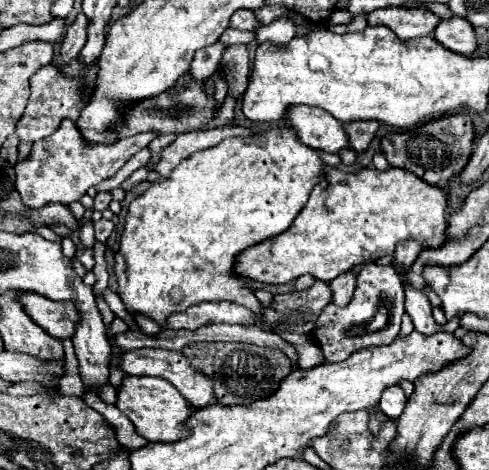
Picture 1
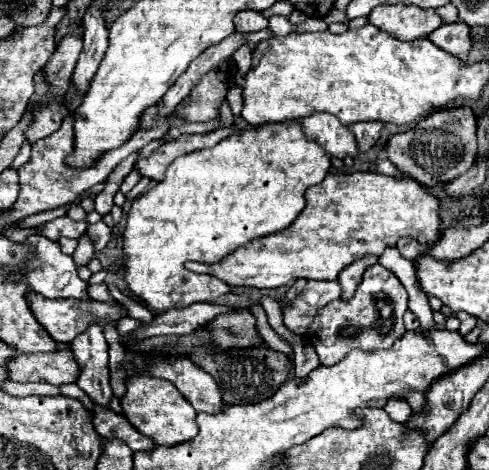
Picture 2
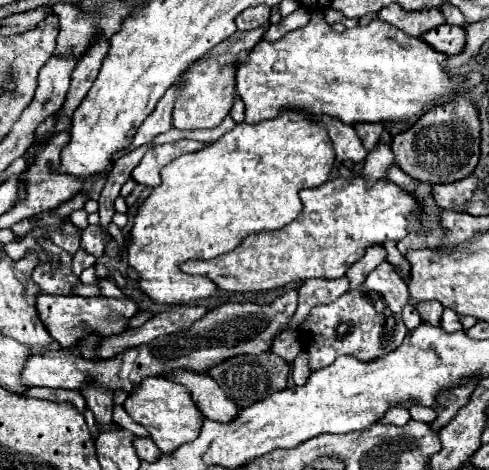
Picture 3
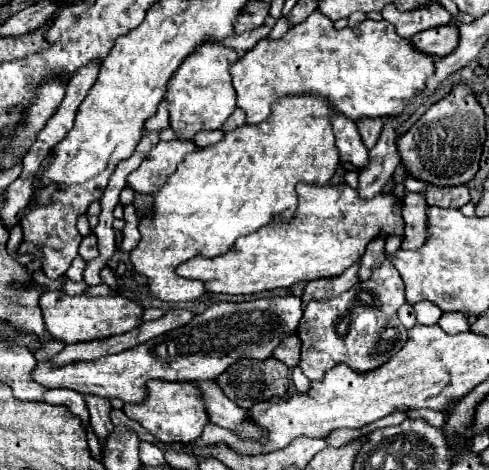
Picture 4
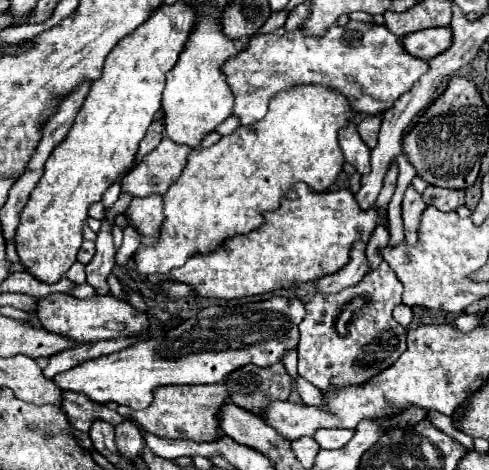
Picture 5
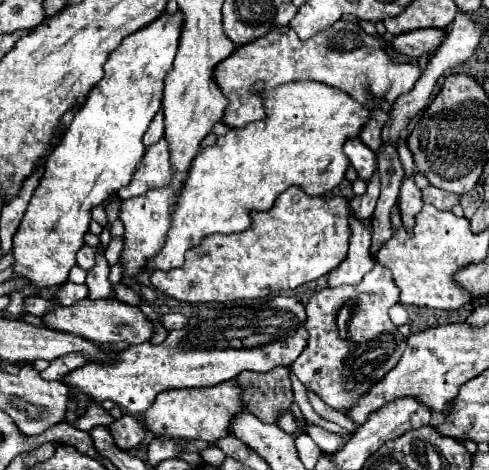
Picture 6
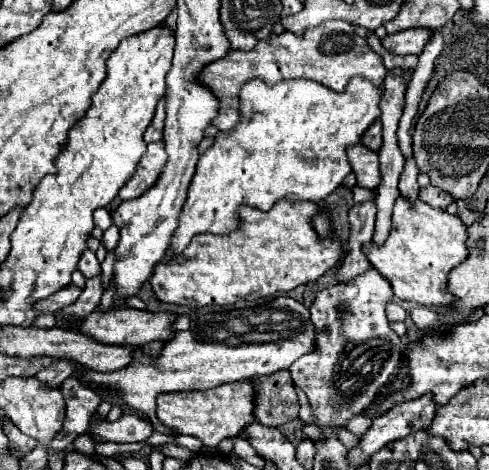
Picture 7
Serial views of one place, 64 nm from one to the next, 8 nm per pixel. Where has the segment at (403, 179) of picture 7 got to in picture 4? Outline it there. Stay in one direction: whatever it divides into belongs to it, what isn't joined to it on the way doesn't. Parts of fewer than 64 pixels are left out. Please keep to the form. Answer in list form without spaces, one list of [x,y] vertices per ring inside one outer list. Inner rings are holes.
[[[406,194],[402,216],[406,222],[402,248],[420,248],[426,240],[426,200],[418,194]]]

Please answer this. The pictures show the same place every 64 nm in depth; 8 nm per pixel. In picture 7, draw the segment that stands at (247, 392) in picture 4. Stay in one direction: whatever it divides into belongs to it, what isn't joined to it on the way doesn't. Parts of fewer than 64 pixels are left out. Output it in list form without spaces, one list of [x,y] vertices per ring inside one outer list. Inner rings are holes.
[[[274,372],[272,376],[256,376],[250,380],[254,388],[254,418],[264,426],[282,426],[298,416],[298,398],[290,372]]]

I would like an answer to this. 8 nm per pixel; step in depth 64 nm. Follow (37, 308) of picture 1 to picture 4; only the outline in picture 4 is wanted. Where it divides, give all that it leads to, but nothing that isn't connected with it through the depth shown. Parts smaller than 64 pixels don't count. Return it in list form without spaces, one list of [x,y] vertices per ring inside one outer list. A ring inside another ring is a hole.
[[[42,292],[40,310],[48,334],[62,344],[88,342],[94,338],[110,338],[124,334],[140,324],[144,308],[126,296],[68,296],[62,292]]]

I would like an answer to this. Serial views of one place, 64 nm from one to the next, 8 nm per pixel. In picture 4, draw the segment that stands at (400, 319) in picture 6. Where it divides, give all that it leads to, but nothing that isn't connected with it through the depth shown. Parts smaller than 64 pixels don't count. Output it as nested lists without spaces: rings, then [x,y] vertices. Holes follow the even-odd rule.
[[[404,304],[404,306],[398,310],[398,318],[400,318],[400,322],[402,322],[408,330],[416,326],[416,314],[414,314],[414,310],[412,310],[410,304]]]

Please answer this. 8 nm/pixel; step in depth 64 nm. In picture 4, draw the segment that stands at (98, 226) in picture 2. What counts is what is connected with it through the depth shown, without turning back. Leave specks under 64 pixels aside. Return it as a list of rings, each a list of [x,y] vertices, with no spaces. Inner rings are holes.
[[[88,234],[82,238],[82,244],[80,244],[80,256],[84,260],[92,260],[98,256],[98,240],[94,234]]]

